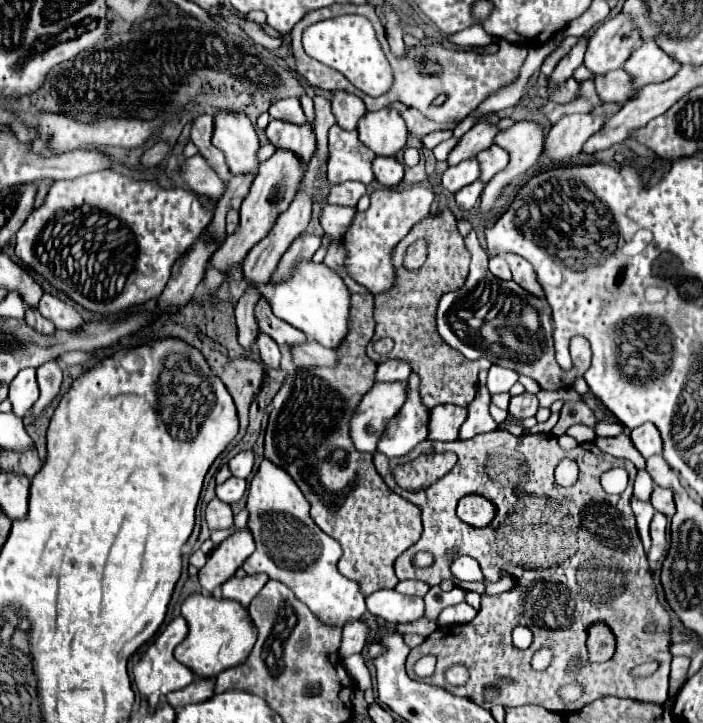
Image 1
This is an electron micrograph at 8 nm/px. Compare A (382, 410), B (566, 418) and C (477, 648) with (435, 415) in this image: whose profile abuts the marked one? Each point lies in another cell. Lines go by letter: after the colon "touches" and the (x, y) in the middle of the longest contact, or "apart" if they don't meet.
A: apart
B: apart
C: touches (440, 440)

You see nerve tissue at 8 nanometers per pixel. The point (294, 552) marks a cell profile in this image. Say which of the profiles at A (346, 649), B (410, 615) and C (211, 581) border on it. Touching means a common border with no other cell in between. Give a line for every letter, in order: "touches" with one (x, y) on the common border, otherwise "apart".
A: touches (351, 621)
B: touches (365, 603)
C: touches (254, 544)

